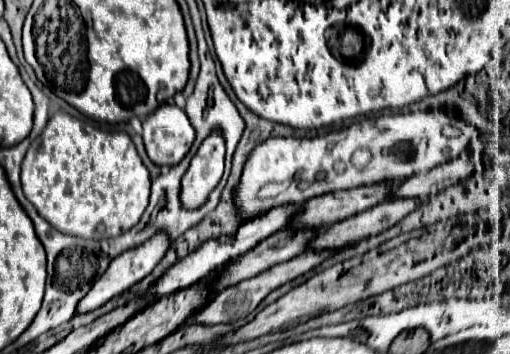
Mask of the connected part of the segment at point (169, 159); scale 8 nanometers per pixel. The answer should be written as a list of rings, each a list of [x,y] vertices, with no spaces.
[[[164,102],[144,122],[144,146],[148,158],[158,166],[178,164],[194,142],[194,128],[184,110]]]

